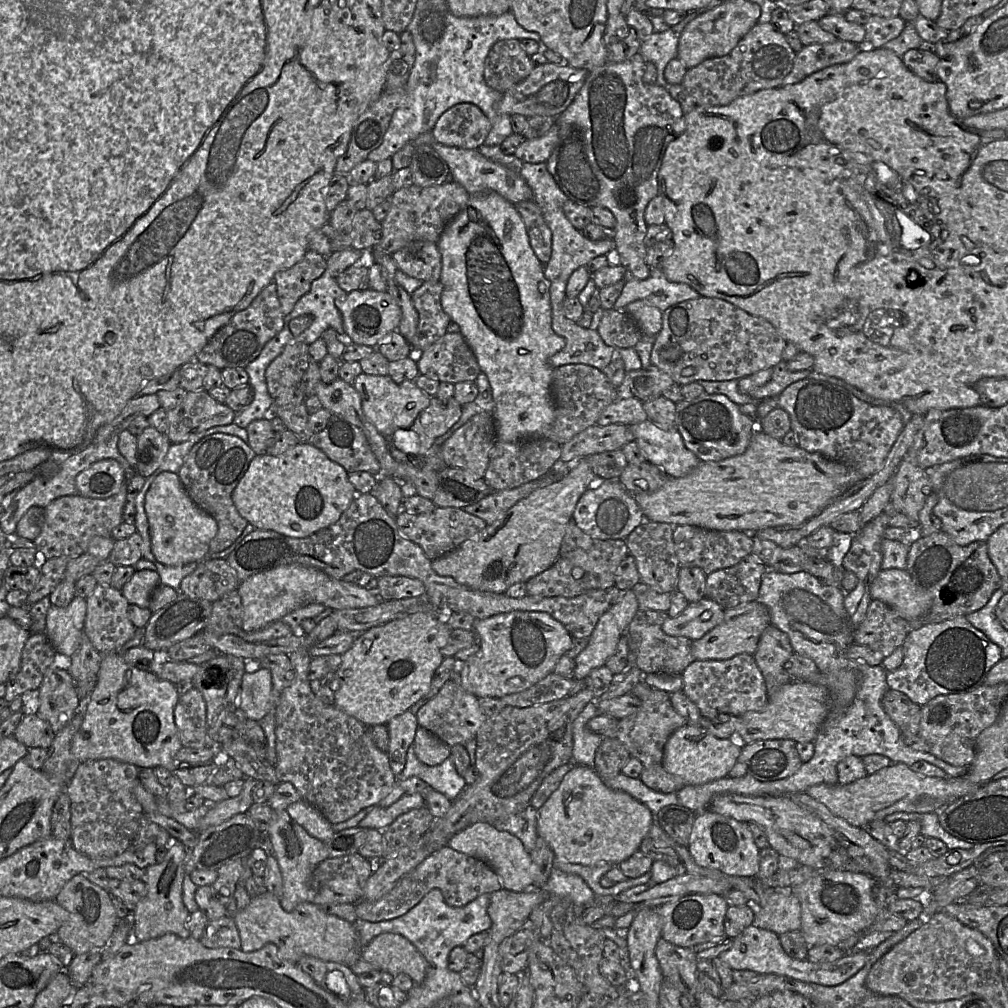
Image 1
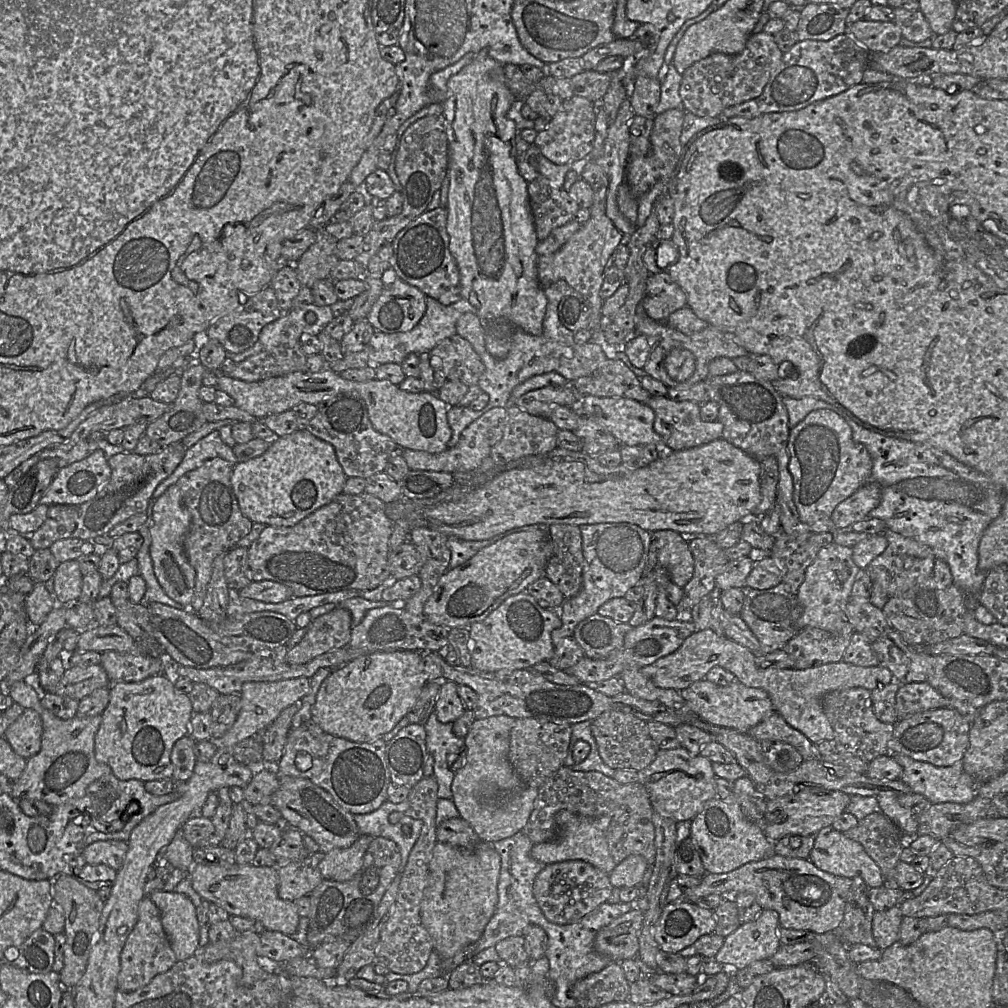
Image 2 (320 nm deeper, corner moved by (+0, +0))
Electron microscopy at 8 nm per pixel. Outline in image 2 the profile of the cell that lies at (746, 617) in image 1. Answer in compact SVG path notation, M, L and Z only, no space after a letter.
M711 629L695 631L676 651L640 670L657 687L682 691L693 683L705 679L707 673L716 666L730 671L735 675L736 681L745 686L764 690L771 699L774 711L814 744L833 741L835 737L833 727L822 706L822 700L828 693L855 687L872 691L895 681L892 672L881 665L862 667L844 661L804 670L763 669L758 666L757 656L749 648L726 636L720 636Z

